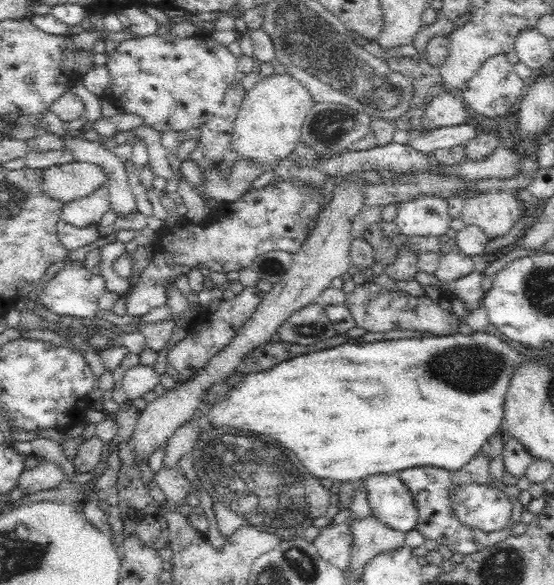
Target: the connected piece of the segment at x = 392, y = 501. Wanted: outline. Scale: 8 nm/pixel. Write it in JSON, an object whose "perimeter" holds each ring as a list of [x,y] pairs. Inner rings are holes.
{"perimeter":[[[397,473],[366,476],[357,484],[367,488],[372,517],[403,533],[416,528],[418,507]]]}

